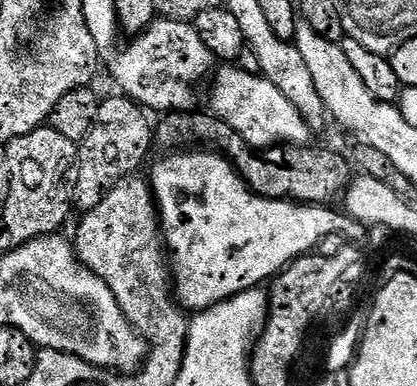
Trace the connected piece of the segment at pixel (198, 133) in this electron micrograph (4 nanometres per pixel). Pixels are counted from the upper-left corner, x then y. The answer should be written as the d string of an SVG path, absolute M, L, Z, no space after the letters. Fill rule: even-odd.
M172 111L158 118L153 129L153 141L163 151L187 151L192 147L206 147L208 150L222 153L228 161L234 165L243 182L257 195L268 197L274 201L297 201L308 205L334 206L344 196L344 192L353 181L353 165L346 156L339 153L330 153L327 149L311 149L301 145L280 144L278 147L269 149L253 149L245 143L245 139L233 127L210 112L204 111Z

